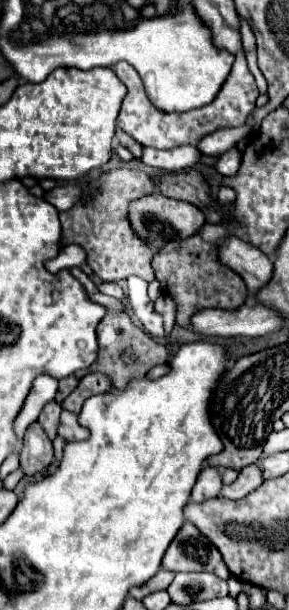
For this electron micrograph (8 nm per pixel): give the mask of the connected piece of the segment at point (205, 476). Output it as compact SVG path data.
M204 468L198 474L198 480L192 488L192 502L204 502L208 498L214 498L220 494L222 488L222 480L220 480L220 472L216 468Z

